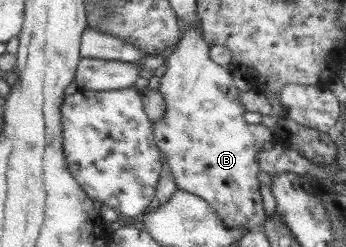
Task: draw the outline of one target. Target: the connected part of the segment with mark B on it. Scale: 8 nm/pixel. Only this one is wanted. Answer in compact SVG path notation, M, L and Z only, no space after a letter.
M197 16L195 24L198 25L198 27L182 29L183 33L175 44L174 50L164 60L164 64L160 67L160 71L157 72L159 74L159 85L157 91L164 99L165 108L162 119L156 123L152 123L152 138L154 138L154 143L156 144L159 155L166 160L166 164L169 166L168 168L177 190L182 190L184 192L188 192L188 194L196 195L198 198L206 201L227 227L244 227L246 231L259 230L265 215L262 209L262 201L260 201L260 189L258 189L258 184L260 183L256 179L256 174L258 174L256 154L258 154L258 150L262 149L264 142L271 140L272 129L265 128L261 124L247 124L244 122L243 116L246 111L244 111L244 107L242 107L242 104L240 104L240 101L238 100L240 92L236 87L234 87L234 83L232 82L231 68L224 68L214 63L208 57L208 49L210 46L201 35Z

